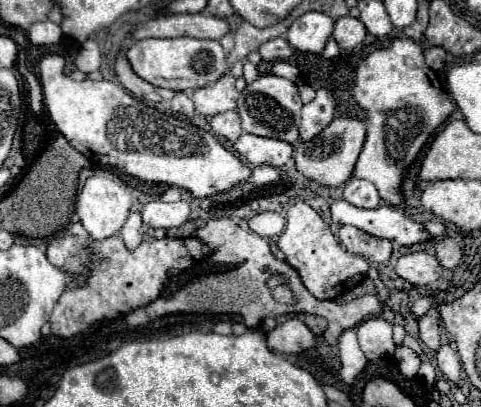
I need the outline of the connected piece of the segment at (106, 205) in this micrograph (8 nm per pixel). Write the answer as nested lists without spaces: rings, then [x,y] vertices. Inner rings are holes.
[[[91,176],[87,178],[83,190],[77,196],[75,202],[75,212],[79,216],[79,222],[83,224],[83,228],[89,232],[89,236],[93,240],[105,240],[109,236],[119,234],[121,226],[125,224],[127,216],[131,214],[131,194],[119,186],[117,182],[105,178],[105,176]]]

